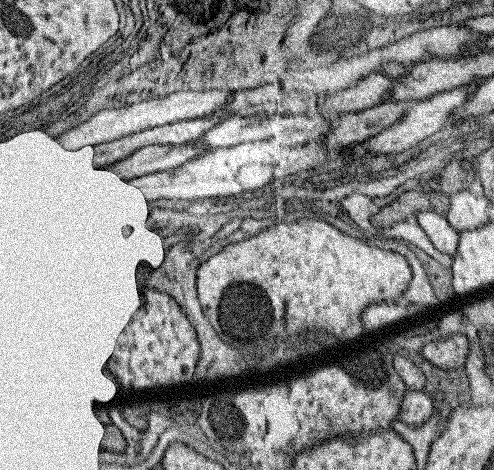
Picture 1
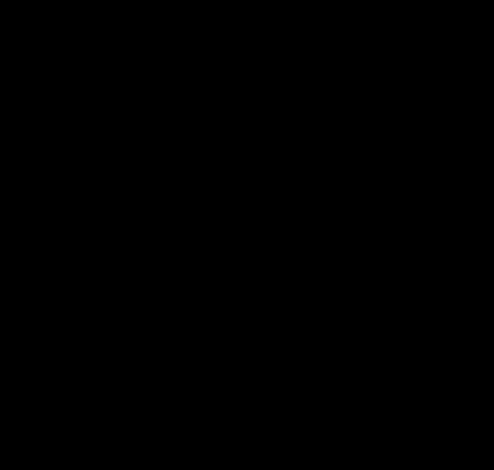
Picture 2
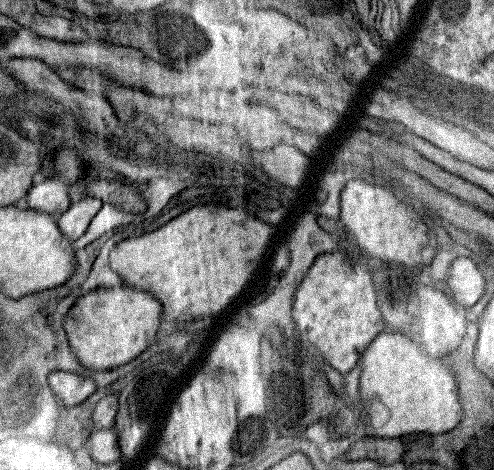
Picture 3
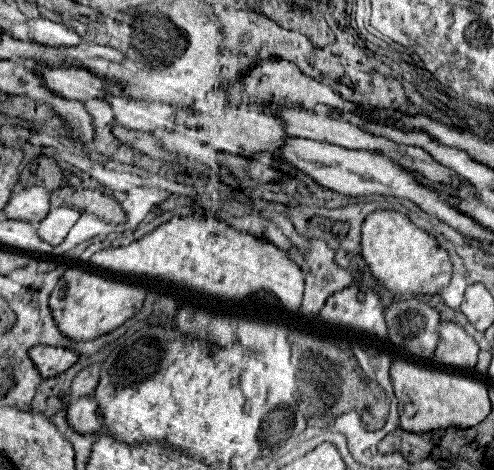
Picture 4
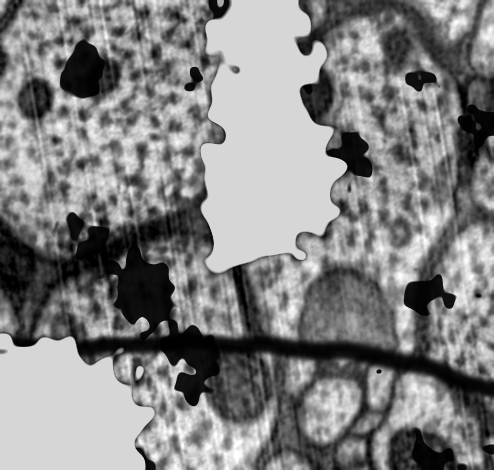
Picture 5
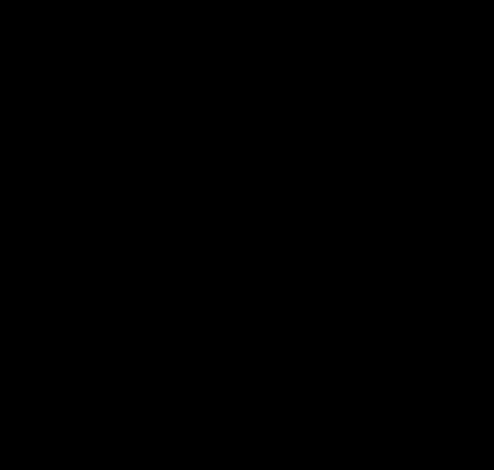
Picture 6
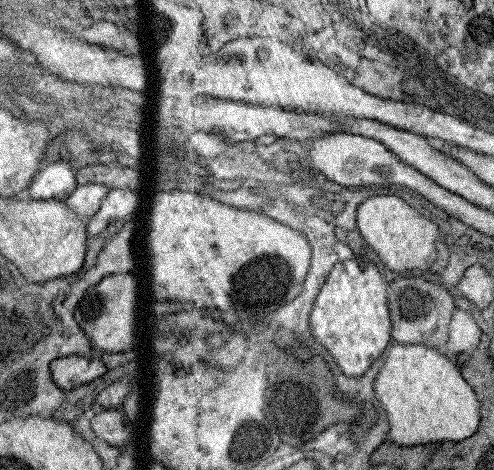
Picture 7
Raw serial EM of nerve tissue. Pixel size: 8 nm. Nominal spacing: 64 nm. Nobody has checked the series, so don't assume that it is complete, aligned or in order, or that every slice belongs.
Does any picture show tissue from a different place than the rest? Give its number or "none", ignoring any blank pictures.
5

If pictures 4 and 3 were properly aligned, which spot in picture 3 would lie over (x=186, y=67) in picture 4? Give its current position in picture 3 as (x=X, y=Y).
(x=210, y=64)

